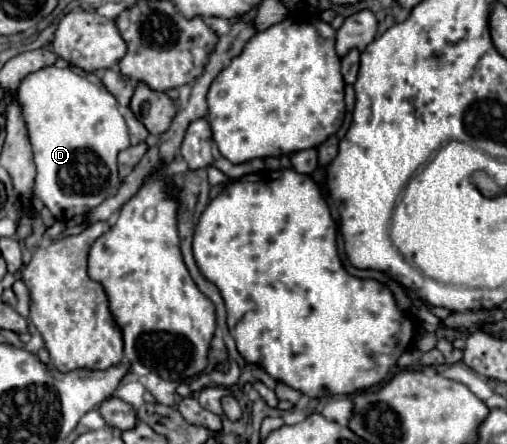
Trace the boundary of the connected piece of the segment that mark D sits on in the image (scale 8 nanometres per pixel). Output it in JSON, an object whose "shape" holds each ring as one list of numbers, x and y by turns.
{"shape":[[50,65,20,81,16,103,20,103,34,151,34,195,58,221,84,215,116,193,116,157,130,145,130,137,112,93,70,69]]}

